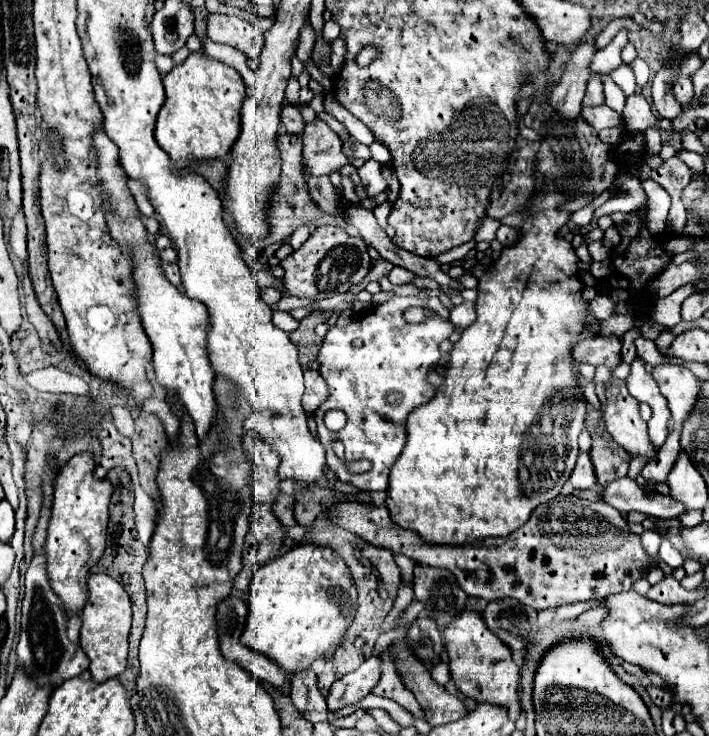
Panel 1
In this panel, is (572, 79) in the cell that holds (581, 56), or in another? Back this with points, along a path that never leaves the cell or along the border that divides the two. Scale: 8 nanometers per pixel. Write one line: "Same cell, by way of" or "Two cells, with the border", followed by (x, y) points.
Same cell, by way of (576, 68)

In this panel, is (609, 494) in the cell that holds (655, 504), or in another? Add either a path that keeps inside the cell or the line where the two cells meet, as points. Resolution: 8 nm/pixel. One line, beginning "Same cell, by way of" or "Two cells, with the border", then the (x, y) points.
Same cell, by way of (615, 501), (608, 496)

